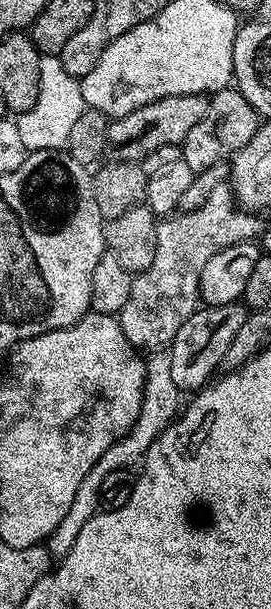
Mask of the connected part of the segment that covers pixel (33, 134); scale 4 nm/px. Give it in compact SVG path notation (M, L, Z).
M45 54L40 58L40 92L36 104L26 112L19 113L16 118L20 140L24 141L27 151L59 150L69 145L73 125L84 110L81 81L68 75L59 55Z

